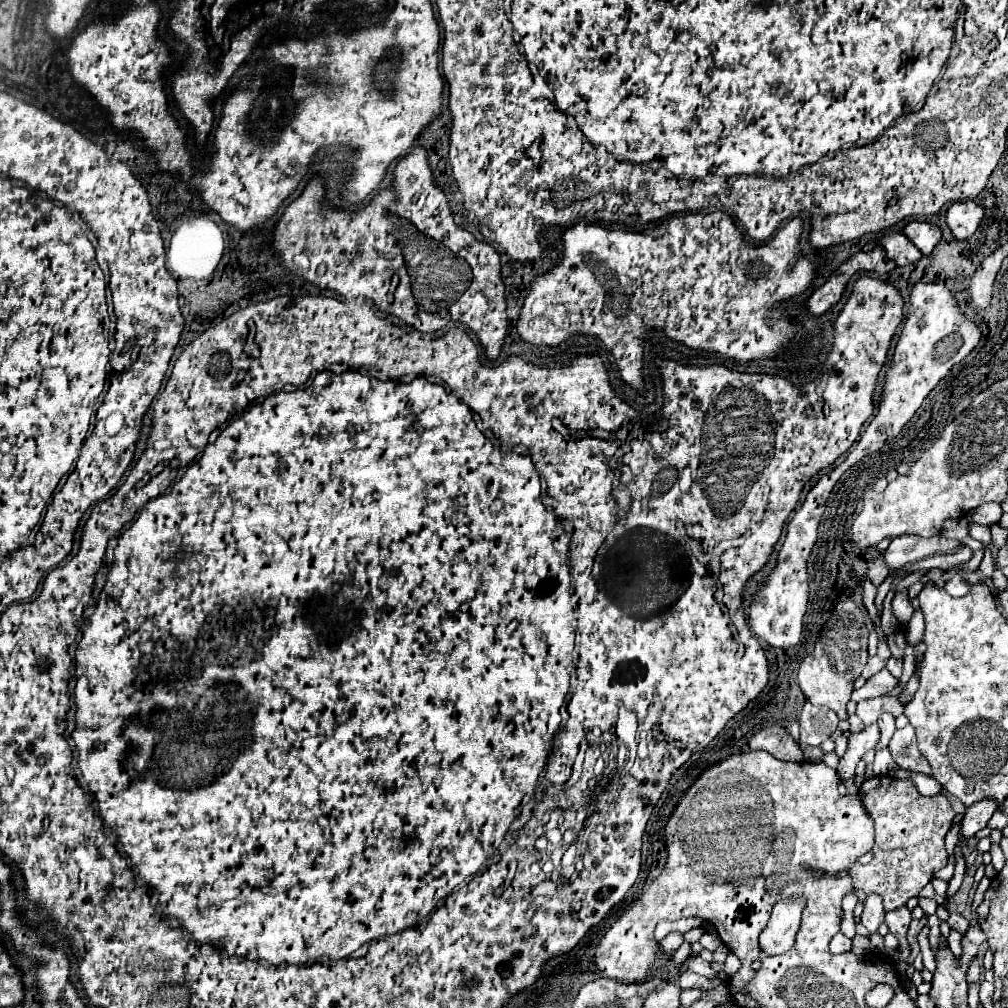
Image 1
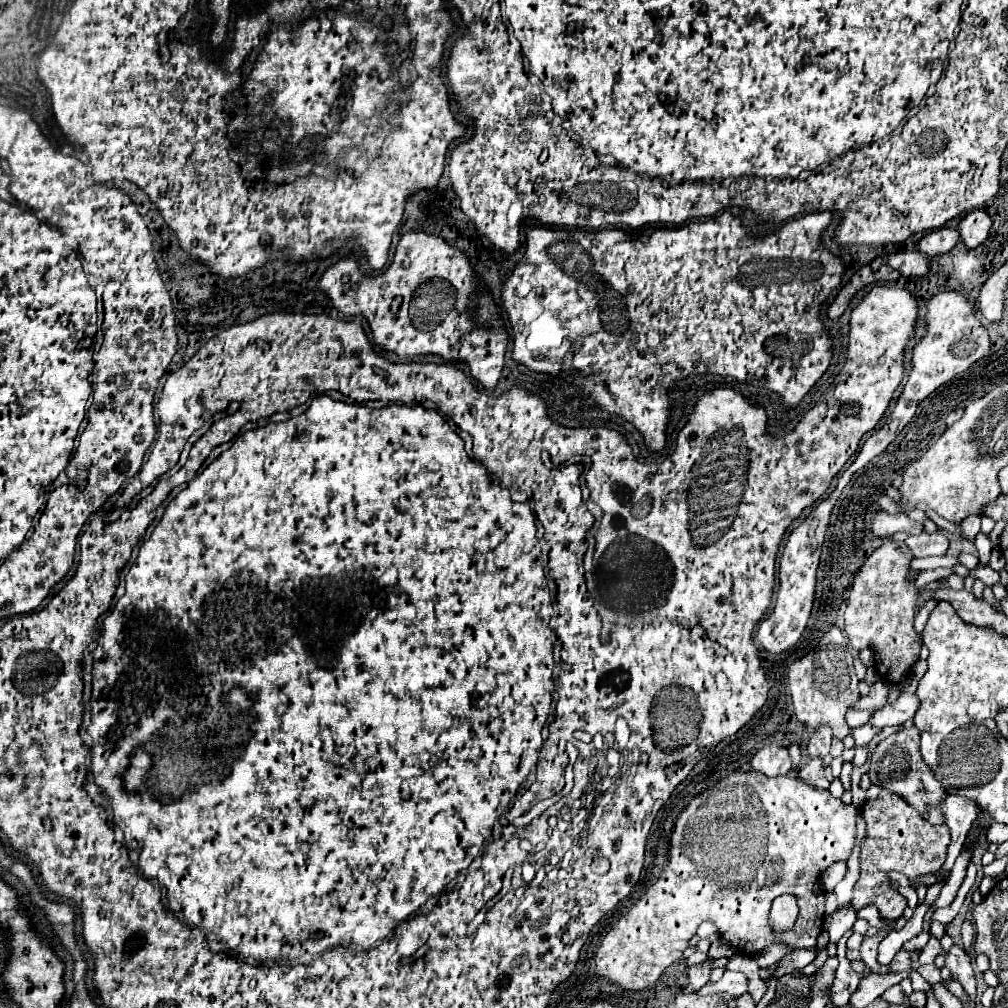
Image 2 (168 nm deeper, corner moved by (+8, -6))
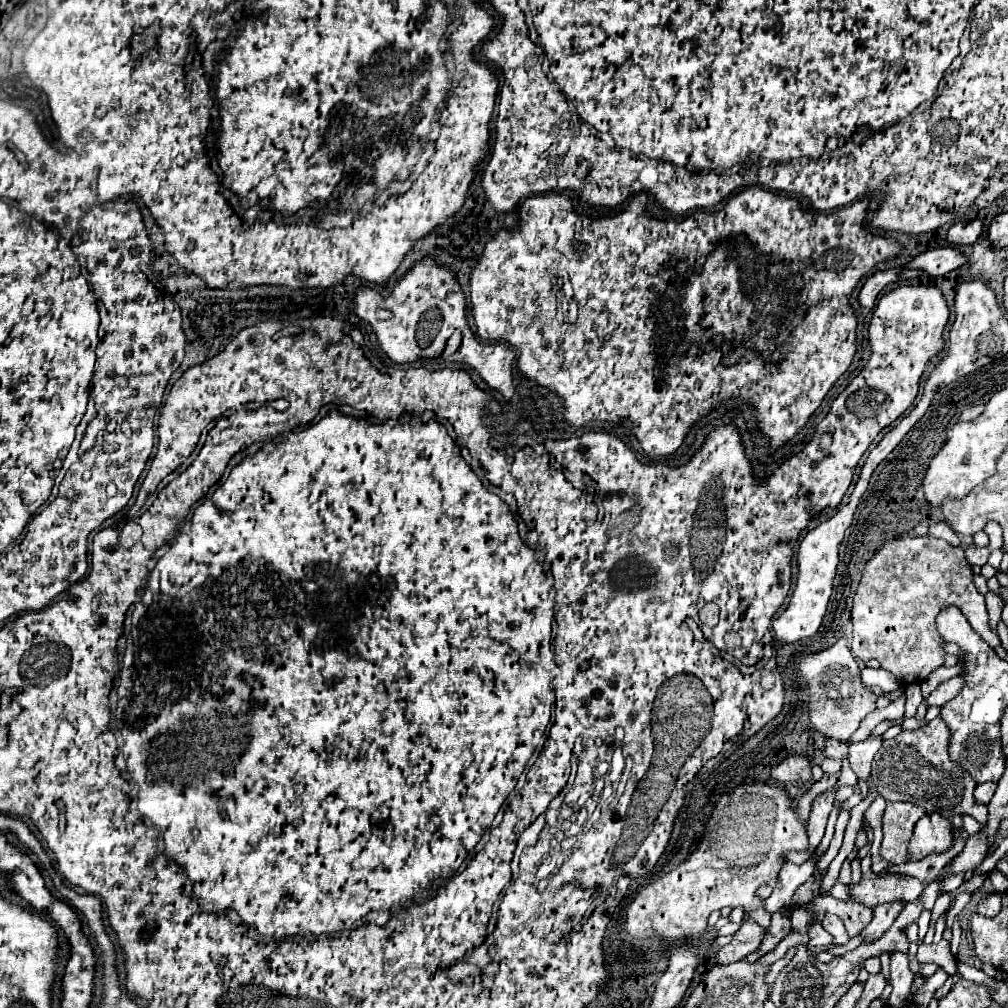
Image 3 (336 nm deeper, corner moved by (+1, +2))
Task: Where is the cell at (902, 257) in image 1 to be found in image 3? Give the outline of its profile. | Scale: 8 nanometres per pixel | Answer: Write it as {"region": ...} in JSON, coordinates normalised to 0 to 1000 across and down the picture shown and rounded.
{"region":[[[929,245],[929,247],[921,247],[921,249],[909,253],[899,265],[903,265],[903,267],[909,265],[923,275],[931,275],[931,273],[938,273],[938,271],[950,267],[954,261],[958,261],[958,257],[950,247]]]}

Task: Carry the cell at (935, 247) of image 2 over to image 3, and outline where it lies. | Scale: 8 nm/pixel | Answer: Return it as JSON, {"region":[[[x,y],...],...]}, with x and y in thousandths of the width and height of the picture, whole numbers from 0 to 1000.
{"region":[[[964,217],[964,219],[950,219],[940,227],[940,235],[938,239],[942,243],[962,243],[970,237],[970,233],[974,231],[974,219]]]}

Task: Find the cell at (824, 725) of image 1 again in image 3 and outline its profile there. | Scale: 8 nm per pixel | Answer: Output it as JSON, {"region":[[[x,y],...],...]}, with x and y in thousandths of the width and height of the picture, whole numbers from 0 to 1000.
{"region":[[[821,733],[817,747],[823,753],[835,753],[835,751],[841,749],[841,739],[839,737],[831,737],[829,733]]]}

